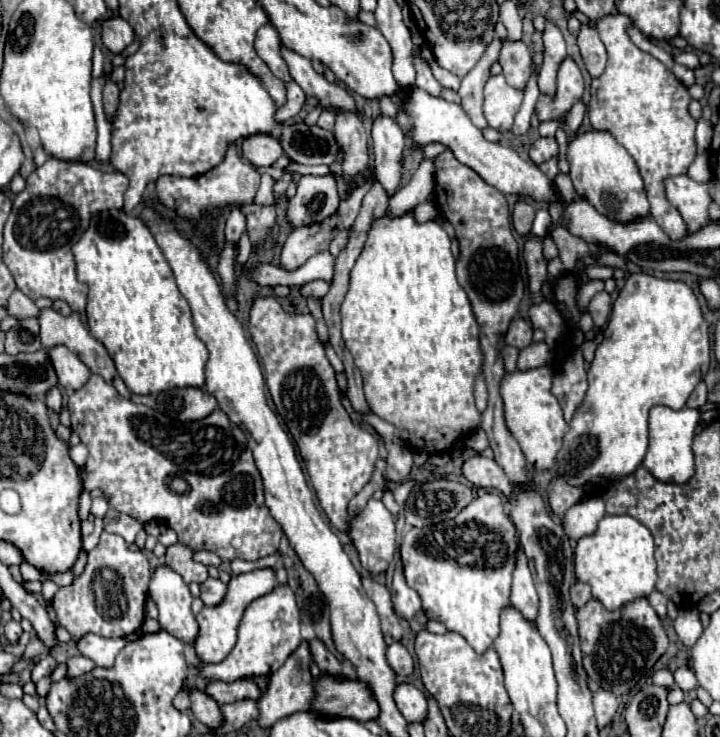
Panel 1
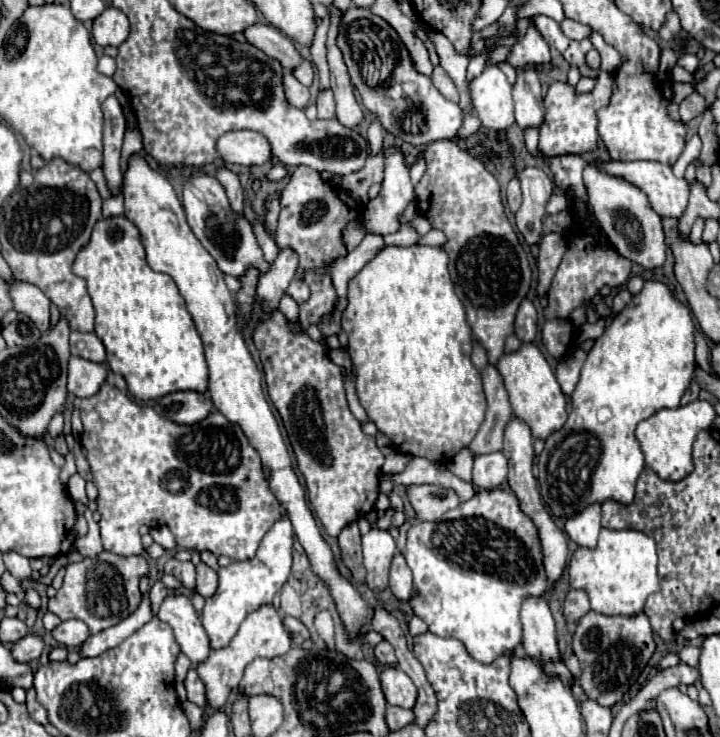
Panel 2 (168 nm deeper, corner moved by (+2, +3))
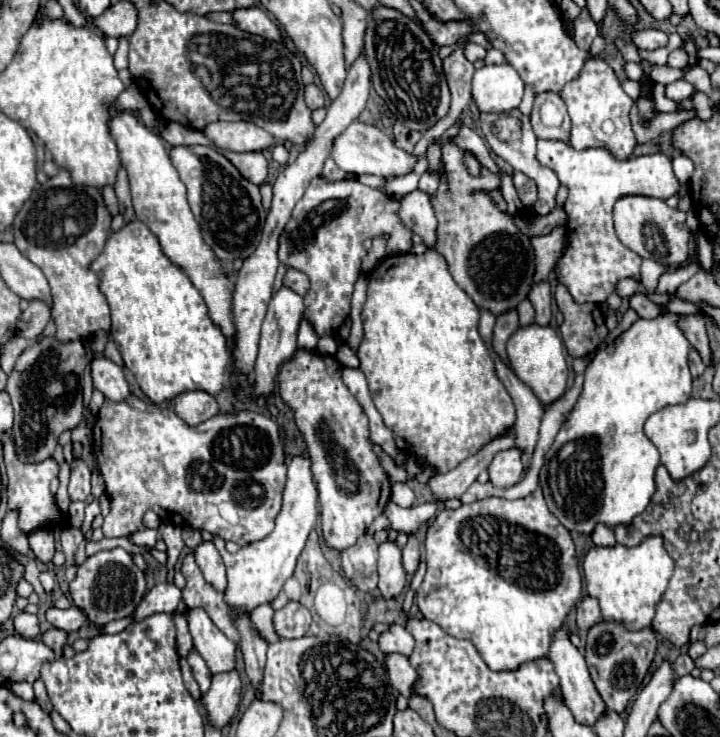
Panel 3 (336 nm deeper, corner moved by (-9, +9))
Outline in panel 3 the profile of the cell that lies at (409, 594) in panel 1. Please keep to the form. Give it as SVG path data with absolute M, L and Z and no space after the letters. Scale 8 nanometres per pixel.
M414 535L408 537L408 543L402 549L402 561L404 561L406 573L416 573L418 563L420 563L420 543L418 543L418 539Z

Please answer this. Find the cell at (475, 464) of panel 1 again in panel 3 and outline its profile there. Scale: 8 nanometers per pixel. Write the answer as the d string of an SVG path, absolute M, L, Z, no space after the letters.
M516 447L508 449L508 451L500 451L488 467L492 485L500 487L500 489L516 485L522 479L522 471L524 471L524 467L520 461L520 451Z

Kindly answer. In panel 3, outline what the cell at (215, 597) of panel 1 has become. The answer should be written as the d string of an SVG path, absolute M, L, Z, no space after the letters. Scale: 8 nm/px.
M202 541L200 545L194 547L194 559L196 565L200 567L204 579L216 589L216 591L224 591L226 589L226 567L222 563L222 557L218 553L218 549L214 547L212 541Z

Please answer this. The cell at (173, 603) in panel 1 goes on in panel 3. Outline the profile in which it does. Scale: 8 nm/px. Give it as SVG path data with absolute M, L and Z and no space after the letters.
M188 609L188 625L194 647L212 675L236 669L236 645L212 623L204 609Z

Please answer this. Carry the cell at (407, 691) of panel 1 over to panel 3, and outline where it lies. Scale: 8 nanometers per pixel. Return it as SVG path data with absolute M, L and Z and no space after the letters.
M388 653L384 663L386 663L386 671L388 671L392 687L396 687L404 697L410 697L412 695L412 685L418 679L416 669L400 653Z

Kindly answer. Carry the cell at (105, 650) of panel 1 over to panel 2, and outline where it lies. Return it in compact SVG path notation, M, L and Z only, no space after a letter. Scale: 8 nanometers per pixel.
M69 619L69 621L63 621L57 629L53 629L53 637L57 639L57 643L65 647L81 647L85 639L91 637L91 631L79 619Z

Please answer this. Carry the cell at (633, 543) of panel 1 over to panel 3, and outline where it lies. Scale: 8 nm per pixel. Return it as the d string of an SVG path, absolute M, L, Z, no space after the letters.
M648 537L638 547L594 547L584 557L586 591L600 601L604 621L620 621L626 629L650 627L656 605L662 599L674 571L674 561L664 549L660 537Z

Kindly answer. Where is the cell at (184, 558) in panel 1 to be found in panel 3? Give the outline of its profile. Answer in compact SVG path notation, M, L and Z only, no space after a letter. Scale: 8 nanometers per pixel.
M190 553L184 563L182 563L182 575L186 577L186 587L182 589L182 599L184 603L194 609L200 607L208 613L208 617L214 621L214 625L234 643L240 641L240 635L236 633L236 627L232 623L232 613L228 603L224 601L224 595L216 589L212 589L212 585L208 585L198 569L198 565L194 563L194 555Z

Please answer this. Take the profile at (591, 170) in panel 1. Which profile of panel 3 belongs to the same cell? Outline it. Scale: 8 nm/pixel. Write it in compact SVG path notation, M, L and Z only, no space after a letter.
M622 197L614 205L614 227L620 241L644 259L664 261L664 267L680 267L690 259L690 229L686 225L686 213L670 209L662 199L652 197Z

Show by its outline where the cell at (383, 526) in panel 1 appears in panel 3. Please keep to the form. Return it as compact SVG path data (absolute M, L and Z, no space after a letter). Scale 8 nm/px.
M386 541L380 545L380 559L378 559L378 591L386 599L398 597L406 587L406 571L402 567L402 551L396 543Z

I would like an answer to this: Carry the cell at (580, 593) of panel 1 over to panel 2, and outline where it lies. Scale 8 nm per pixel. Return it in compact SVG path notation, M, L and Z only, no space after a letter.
M571 589L565 597L565 619L579 621L589 611L589 597L583 589Z

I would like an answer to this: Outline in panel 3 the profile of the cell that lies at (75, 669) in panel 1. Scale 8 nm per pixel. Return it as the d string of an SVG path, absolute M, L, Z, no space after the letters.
M158 583L144 595L134 617L136 617L136 621L142 621L148 615L154 615L160 611L162 613L174 613L180 599L182 599L182 593L174 583Z

